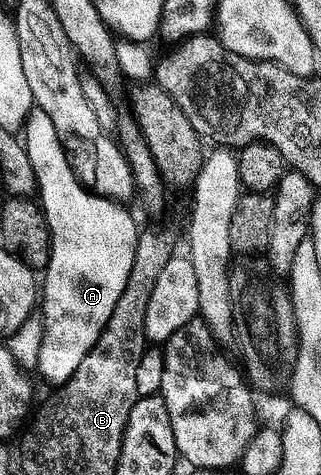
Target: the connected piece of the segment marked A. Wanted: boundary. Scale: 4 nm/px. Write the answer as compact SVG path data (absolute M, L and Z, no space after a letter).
M32 111L25 125L26 132L27 153L33 162L33 170L39 183L37 196L51 231L51 261L45 270L47 285L44 283L41 288L41 315L45 338L37 372L49 383L55 384L54 386L62 386L71 381L73 374L77 374L77 366L85 362L93 346L97 346L109 318L113 318L113 310L117 307L121 294L125 294L125 282L129 282L129 274L133 271L133 258L141 228L140 225L135 225L134 218L123 209L126 207L122 203L96 196L80 184L75 169L67 161L57 130L53 130L53 122L49 122L49 114Z

